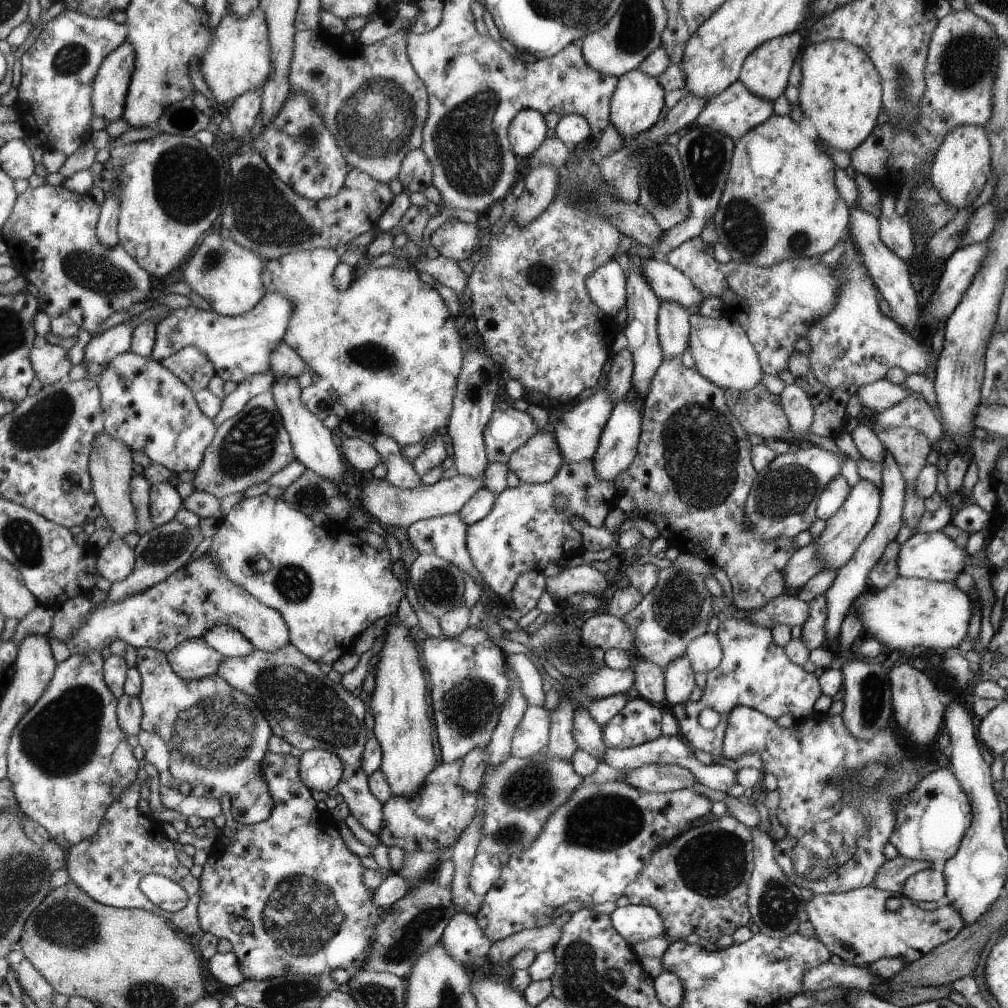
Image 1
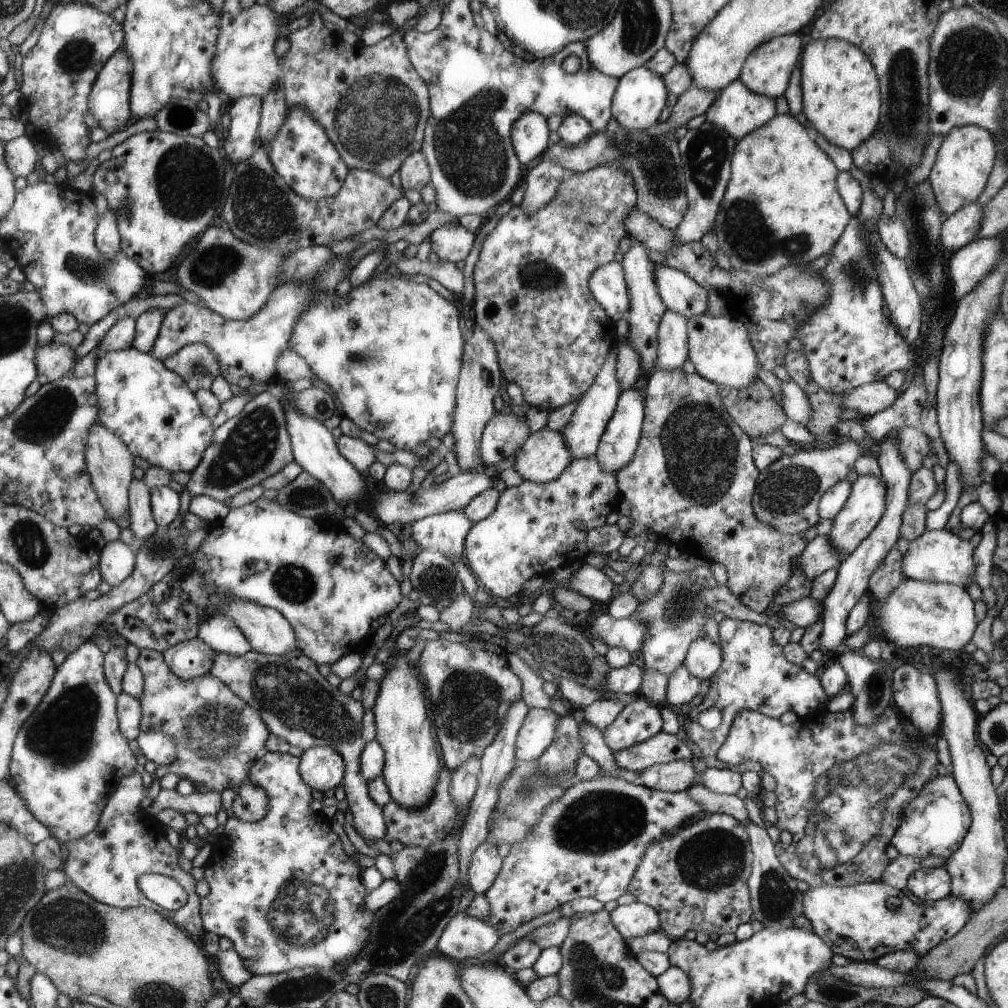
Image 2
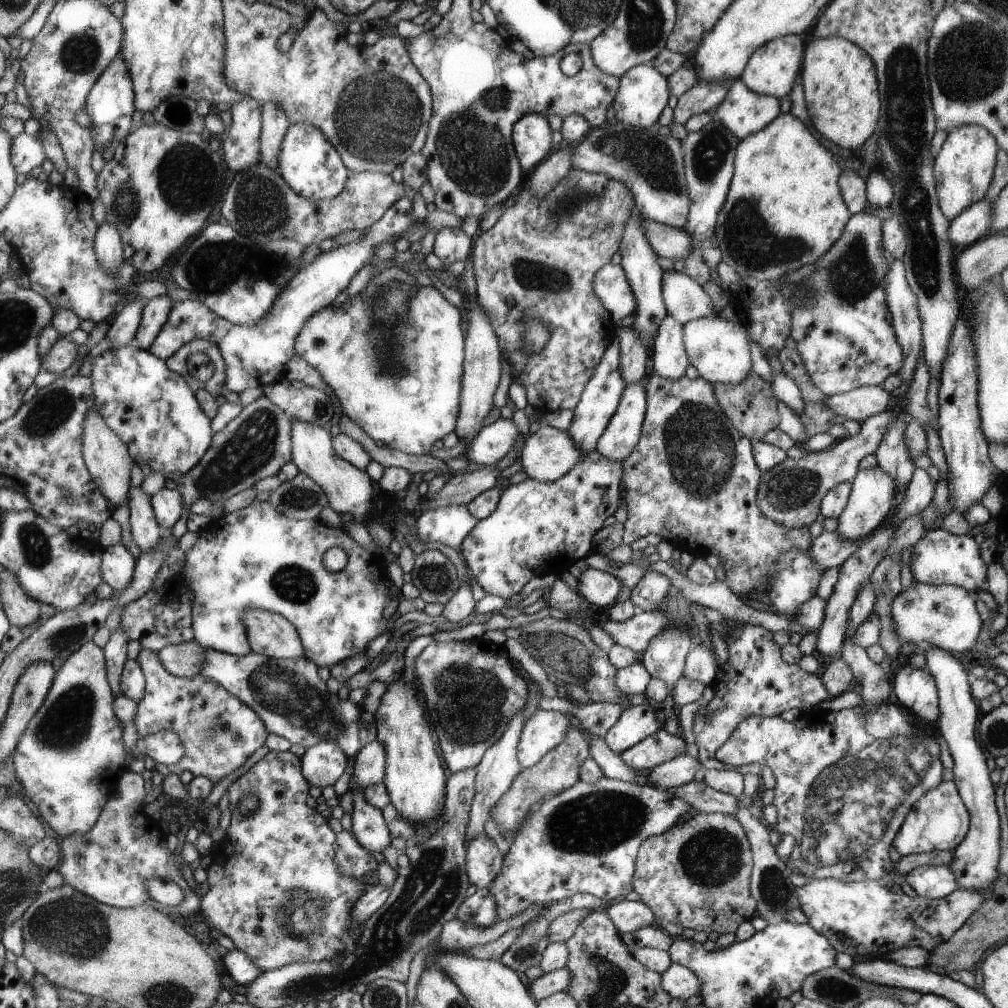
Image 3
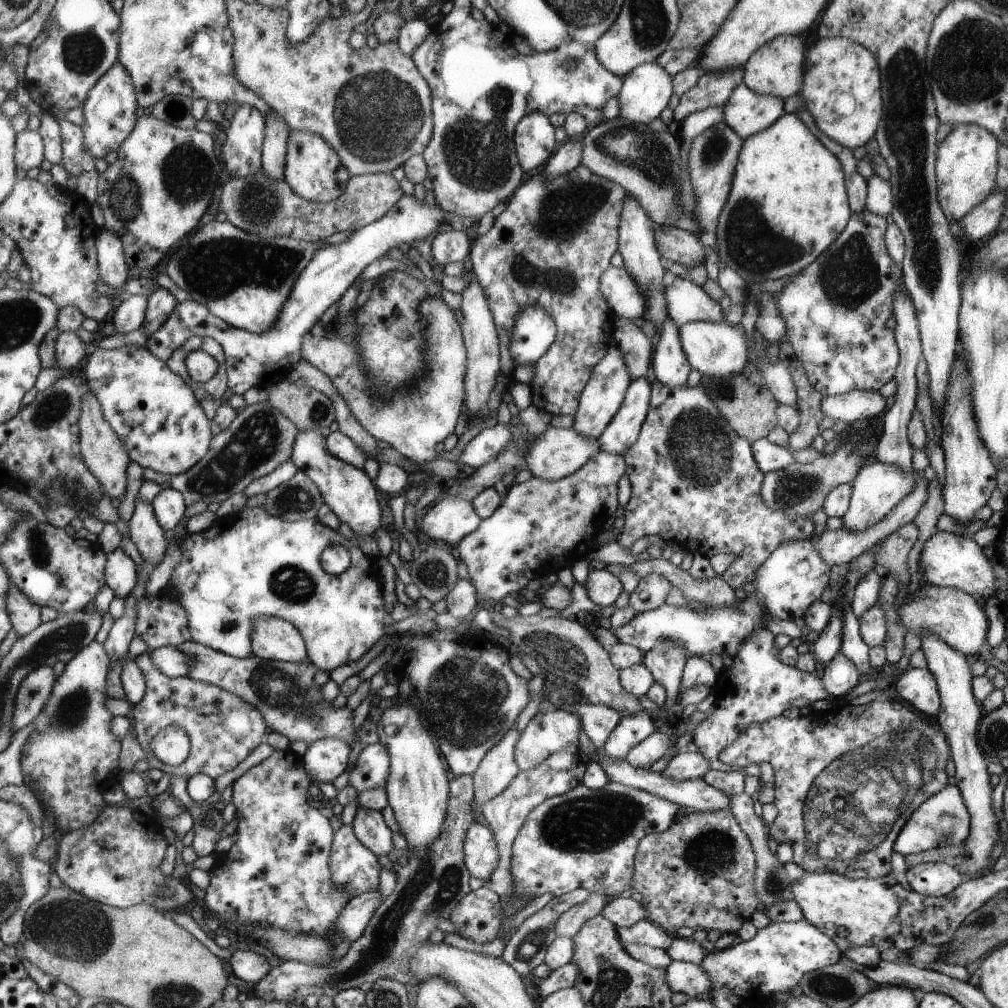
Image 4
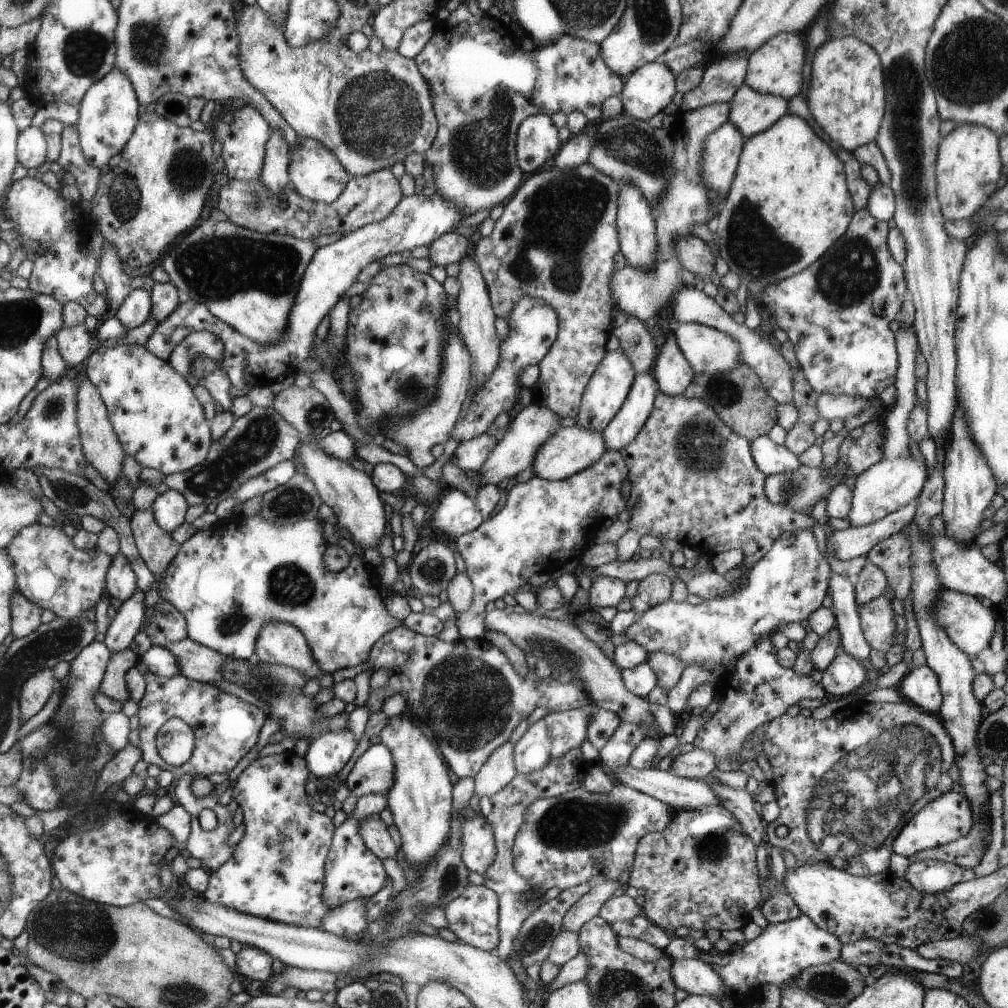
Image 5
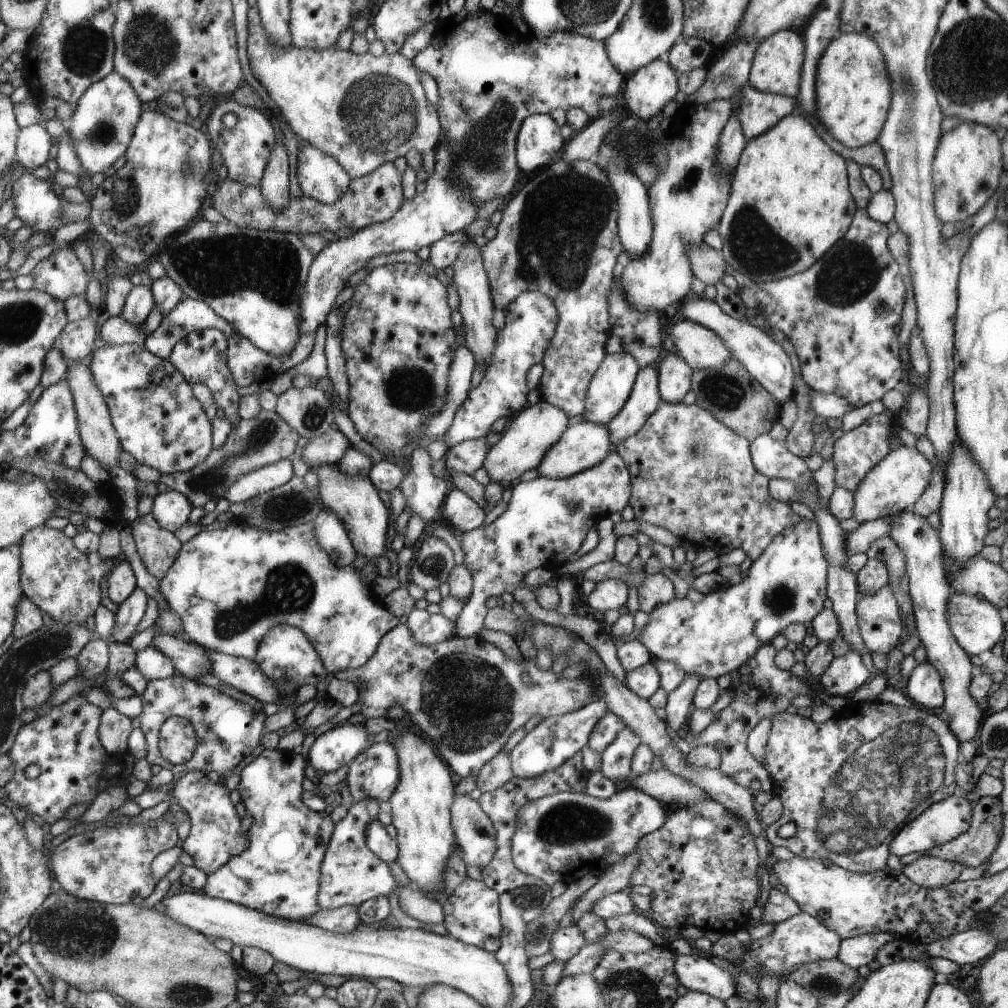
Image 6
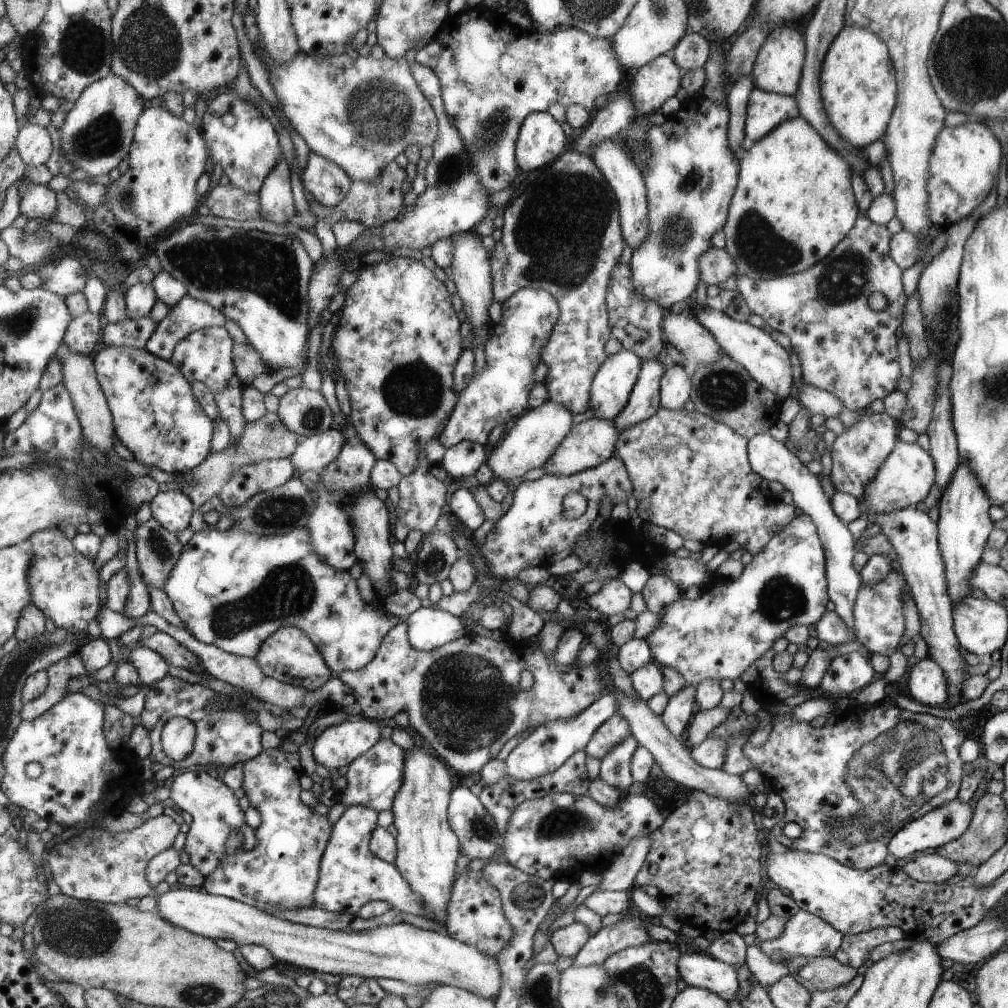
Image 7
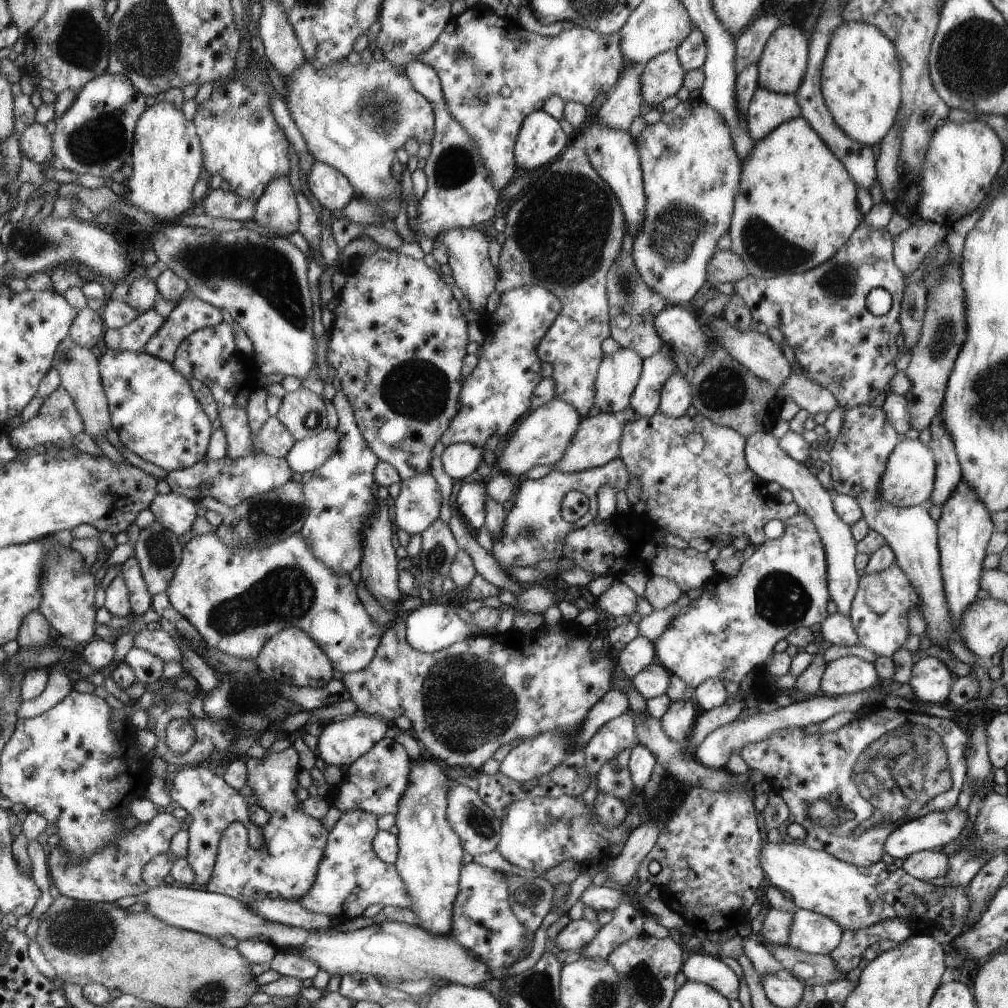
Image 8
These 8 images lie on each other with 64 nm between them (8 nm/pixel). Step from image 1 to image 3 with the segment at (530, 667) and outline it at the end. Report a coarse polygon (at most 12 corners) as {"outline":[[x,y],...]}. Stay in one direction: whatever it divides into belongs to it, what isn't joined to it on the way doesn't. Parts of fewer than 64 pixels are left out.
{"outline":[[541,696],[537,708],[570,714],[603,738],[624,710],[612,702]]}

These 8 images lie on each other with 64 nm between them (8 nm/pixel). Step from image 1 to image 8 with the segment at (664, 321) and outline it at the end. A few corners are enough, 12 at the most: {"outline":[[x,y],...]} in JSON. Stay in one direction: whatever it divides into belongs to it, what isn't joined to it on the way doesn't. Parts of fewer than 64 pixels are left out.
{"outline":[[678,369],[664,384],[658,412],[684,416],[689,380]]}

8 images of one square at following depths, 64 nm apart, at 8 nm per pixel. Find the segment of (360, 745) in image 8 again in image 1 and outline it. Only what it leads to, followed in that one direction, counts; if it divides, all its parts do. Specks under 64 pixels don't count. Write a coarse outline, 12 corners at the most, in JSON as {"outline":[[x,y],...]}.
{"outline":[[307,750],[300,778],[312,790],[338,785],[344,766],[329,750]]}

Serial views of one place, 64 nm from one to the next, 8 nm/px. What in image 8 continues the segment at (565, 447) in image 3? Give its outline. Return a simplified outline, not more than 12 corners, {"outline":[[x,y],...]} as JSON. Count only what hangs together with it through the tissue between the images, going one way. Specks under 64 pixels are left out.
{"outline":[[620,415],[586,417],[553,468],[566,474],[619,456]]}

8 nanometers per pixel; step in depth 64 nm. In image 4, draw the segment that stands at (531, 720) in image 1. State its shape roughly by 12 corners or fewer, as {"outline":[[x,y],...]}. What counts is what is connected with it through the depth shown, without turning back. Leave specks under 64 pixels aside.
{"outline":[[562,709],[538,712],[521,732],[520,771],[577,742],[582,722]]}

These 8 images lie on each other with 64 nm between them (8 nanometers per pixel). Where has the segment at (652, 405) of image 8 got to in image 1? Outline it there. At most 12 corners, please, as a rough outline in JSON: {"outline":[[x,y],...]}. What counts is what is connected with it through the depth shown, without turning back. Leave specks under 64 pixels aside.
{"outline":[[615,403],[592,464],[615,482],[638,456],[642,405]]}

